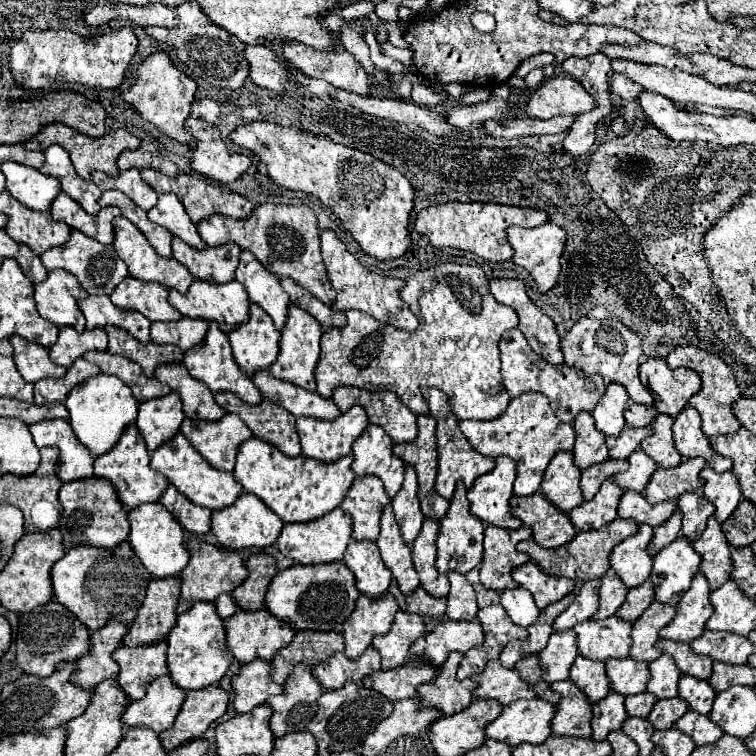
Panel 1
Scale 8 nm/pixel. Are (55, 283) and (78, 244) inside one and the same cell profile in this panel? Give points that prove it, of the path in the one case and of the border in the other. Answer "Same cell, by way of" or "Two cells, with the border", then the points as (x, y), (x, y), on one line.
Two cells, with the border (48, 272), (62, 269), (71, 273), (71, 275), (77, 277), (81, 287), (87, 291), (88, 296)

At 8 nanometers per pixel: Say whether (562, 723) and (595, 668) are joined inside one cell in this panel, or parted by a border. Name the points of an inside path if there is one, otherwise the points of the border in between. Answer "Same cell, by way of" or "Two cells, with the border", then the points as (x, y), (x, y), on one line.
Two cells, with the border (569, 679), (569, 681), (572, 681), (585, 694), (587, 701), (589, 701), (589, 703), (592, 706)

